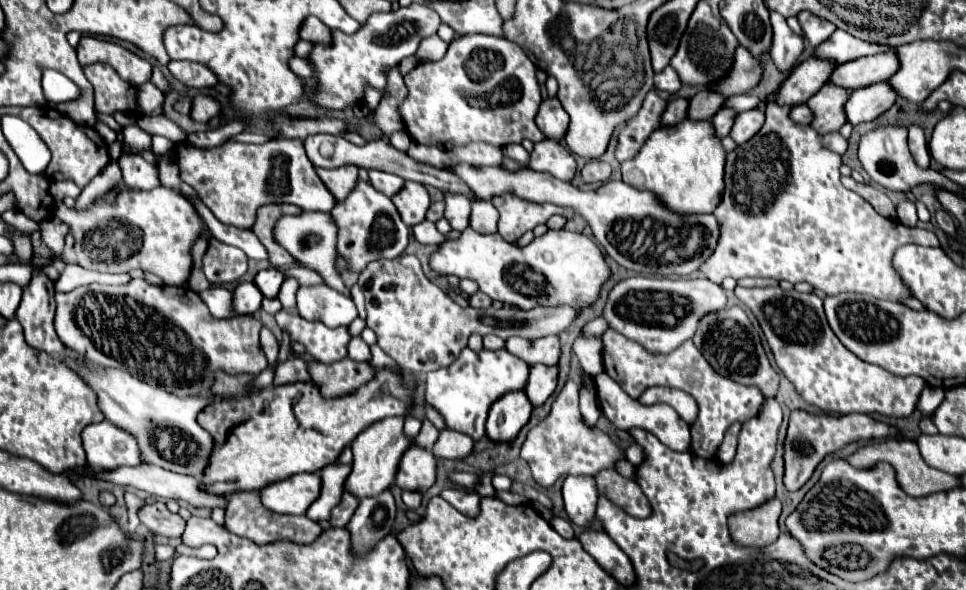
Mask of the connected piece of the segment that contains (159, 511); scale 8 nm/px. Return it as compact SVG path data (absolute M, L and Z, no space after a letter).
M161 501L153 505L143 505L139 511L139 519L155 535L181 537L185 531L185 521L177 513L171 513Z

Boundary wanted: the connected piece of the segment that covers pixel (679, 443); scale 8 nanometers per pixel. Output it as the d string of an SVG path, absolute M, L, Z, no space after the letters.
M605 371L599 373L599 375L595 375L595 387L597 387L597 399L599 399L599 405L601 405L601 411L611 421L613 427L625 429L625 431L627 429L645 429L645 431L653 433L655 437L659 437L661 443L665 443L673 451L689 451L689 443L691 443L689 425L669 405L651 405L651 407L641 405L639 401L631 399L619 387L619 383L613 381Z

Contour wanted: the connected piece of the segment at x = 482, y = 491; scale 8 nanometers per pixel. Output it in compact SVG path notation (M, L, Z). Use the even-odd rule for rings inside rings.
M489 471L480 476L480 482L476 485L475 490L481 497L494 497L495 489L492 487L493 472Z

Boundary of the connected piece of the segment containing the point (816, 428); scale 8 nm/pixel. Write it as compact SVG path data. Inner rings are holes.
M793 411L789 417L787 437L785 437L785 445L783 445L783 461L785 461L783 485L789 491L797 491L807 483L807 479L813 475L815 467L823 461L825 455L829 455L857 439L885 439L885 437L899 437L899 429L893 425L875 421L873 417L863 415L863 413L815 415L815 413L807 413L807 411Z

